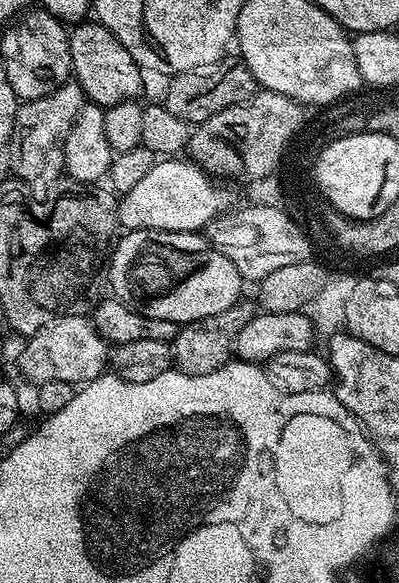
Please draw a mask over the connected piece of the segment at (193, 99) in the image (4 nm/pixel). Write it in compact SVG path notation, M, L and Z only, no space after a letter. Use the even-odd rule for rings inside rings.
M226 55L220 61L212 61L203 67L195 67L191 71L172 74L168 78L169 86L165 89L163 104L171 115L183 119L191 127L202 125L211 115L219 115L219 111L227 111L227 107L242 105L253 98L259 86L245 62L236 56Z

